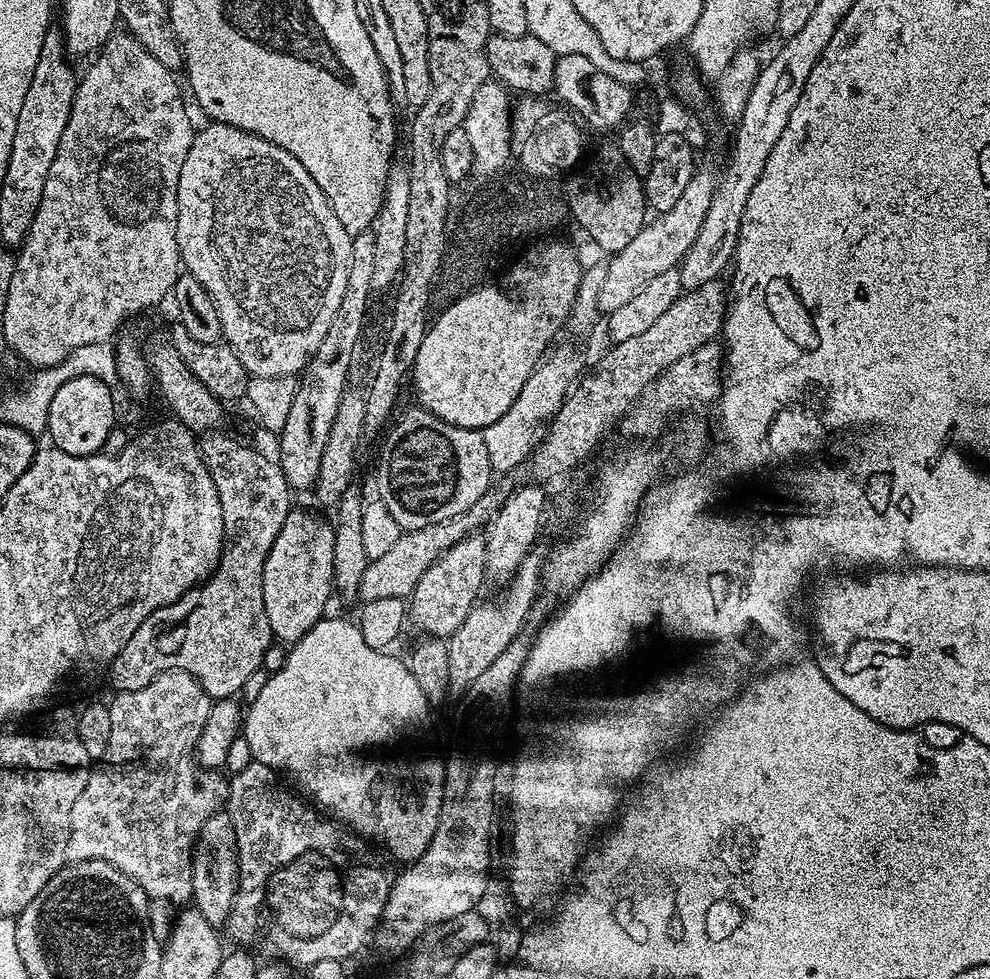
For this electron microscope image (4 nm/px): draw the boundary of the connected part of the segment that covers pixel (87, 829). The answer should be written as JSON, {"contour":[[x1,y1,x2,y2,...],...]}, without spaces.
{"contour":[[163,672,150,682,150,686,142,686,142,690,117,692,111,697,108,704,110,710,110,746,106,746,103,762,97,763,88,774,86,790,78,794,78,802,74,802,74,810,70,810,70,842,66,842,66,854,69,861,74,860,101,860,110,862,122,874,126,874,148,896,148,921,152,924,152,932,157,938,167,937,172,929,172,921,177,911,192,900,192,858,193,847,203,824,216,812,225,807,228,799,228,780,220,777,219,771,210,768,201,768,196,758,196,743,202,734,202,726,206,726,206,718,210,718,213,706,212,697,202,690,202,686,190,674,185,672]]}

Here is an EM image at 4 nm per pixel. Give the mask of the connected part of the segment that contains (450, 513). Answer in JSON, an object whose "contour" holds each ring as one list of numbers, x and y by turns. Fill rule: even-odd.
{"contour":[[419,406,398,420,383,437,375,492,386,510,394,514,394,522,400,529,413,532,470,510,494,480,483,431,442,422]]}

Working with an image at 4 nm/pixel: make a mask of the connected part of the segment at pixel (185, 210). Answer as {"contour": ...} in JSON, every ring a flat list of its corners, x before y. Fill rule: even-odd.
{"contour":[[215,122,205,123,205,128,195,133,192,137,190,154,186,154,186,162,182,162,182,174,178,174,178,250,180,251,181,265,186,269,187,275,198,278,202,286,211,294,216,307,221,310,240,307,248,315,232,332,230,343,235,348,237,355,244,367,244,371,252,378,282,378,290,376,299,377,304,368,310,363,312,356,322,345,326,332,341,305,342,294,345,293,346,280,350,273,351,244,353,236,348,233,346,226,338,222,338,214,330,206,328,196,320,189,318,182,310,178,306,166,290,154,282,146,274,146,274,142,266,142,266,138,254,135,241,128,229,124]]}

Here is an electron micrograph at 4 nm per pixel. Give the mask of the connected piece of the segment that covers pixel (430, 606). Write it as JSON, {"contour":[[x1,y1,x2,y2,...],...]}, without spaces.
{"contour":[[472,533,455,543,446,554,440,555,422,574,406,610,409,625,413,625,421,635,447,638,462,626,481,595,482,584,486,582,485,562,488,555,485,544,486,540,481,535]]}

